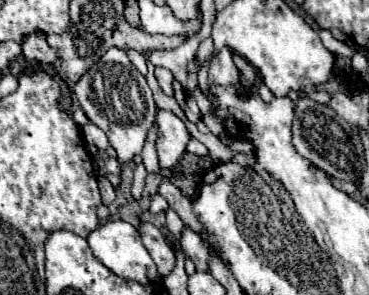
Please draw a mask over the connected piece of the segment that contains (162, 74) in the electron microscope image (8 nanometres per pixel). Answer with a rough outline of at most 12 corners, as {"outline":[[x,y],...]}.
{"outline":[[156,69],[162,91],[174,95],[174,75],[168,69]]}

